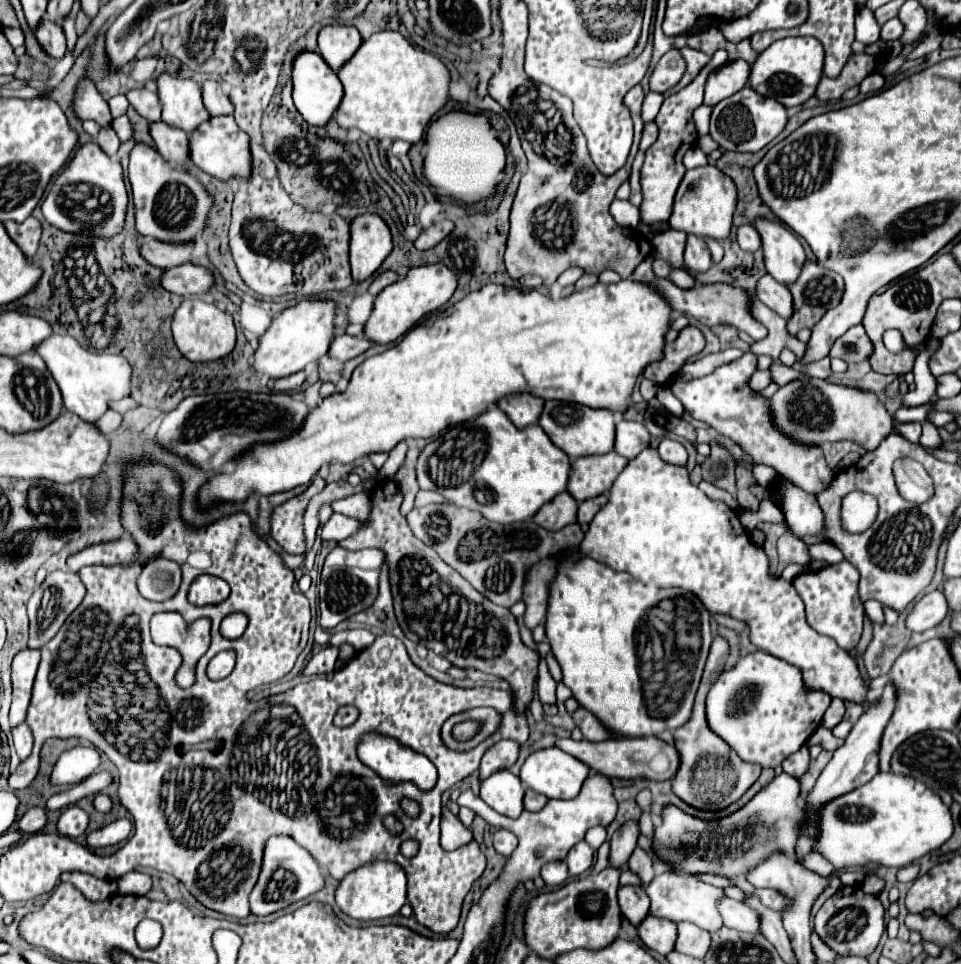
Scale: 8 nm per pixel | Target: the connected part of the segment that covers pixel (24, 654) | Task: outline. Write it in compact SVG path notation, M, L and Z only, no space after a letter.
M21 650L13 658L13 704L11 704L11 726L19 726L25 722L27 708L31 702L33 680L39 666L39 652L37 650Z

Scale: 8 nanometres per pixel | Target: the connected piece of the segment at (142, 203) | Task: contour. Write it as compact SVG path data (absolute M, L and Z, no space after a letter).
M137 144L131 150L129 182L135 204L135 228L141 236L151 236L169 244L187 244L207 228L213 196L195 176L183 168L169 166L151 146Z

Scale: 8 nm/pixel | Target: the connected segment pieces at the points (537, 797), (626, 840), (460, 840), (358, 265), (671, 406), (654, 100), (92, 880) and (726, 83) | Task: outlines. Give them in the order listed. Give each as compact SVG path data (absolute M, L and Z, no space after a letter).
M527 790L525 798L523 798L523 808L525 810L541 810L541 806L547 804L547 798L543 794L537 794L535 790Z
M637 820L625 822L611 838L611 858L609 858L609 864L615 866L615 868L625 864L627 858L631 856L631 852L637 846L637 838L639 838Z
M443 808L441 812L441 846L443 850L457 850L459 846L473 840L473 834L469 828L461 824L461 820L451 814L449 808Z
M359 214L351 220L349 260L355 282L363 282L381 266L393 248L391 232L381 216Z
M659 386L657 388L657 400L671 412L671 414L675 414L675 416L681 416L685 410L683 410L683 406L679 404L679 400L673 396L673 392L667 388L667 386Z
M649 92L649 94L645 96L645 100L643 100L643 110L641 110L641 118L643 118L645 124L651 122L651 120L655 120L661 104L663 104L663 96L661 96L661 94Z
M65 872L61 874L61 882L71 882L75 888L79 888L87 900L103 900L113 894L117 894L117 882L113 880L99 880L95 876L89 876L85 872Z
M733 60L709 72L705 84L705 106L715 106L717 102L739 92L749 80L749 64L745 60Z

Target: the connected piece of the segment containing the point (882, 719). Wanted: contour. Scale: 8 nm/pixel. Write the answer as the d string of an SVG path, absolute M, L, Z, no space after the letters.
M887 684L887 688L883 690L883 696L869 706L869 710L865 714L861 714L861 718L857 720L857 724L853 726L853 730L849 732L845 744L835 750L831 762L823 768L821 776L817 778L813 790L805 796L805 822L799 828L799 838L795 844L795 854L797 854L797 862L801 866L805 866L807 870L819 874L819 876L827 876L833 872L833 866L827 858L823 858L819 852L815 852L815 842L819 836L819 812L821 808L829 802L835 800L863 784L867 784L877 772L877 752L879 752L879 742L881 742L881 732L885 728L885 724L889 722L891 714L895 708L895 688L891 684Z

